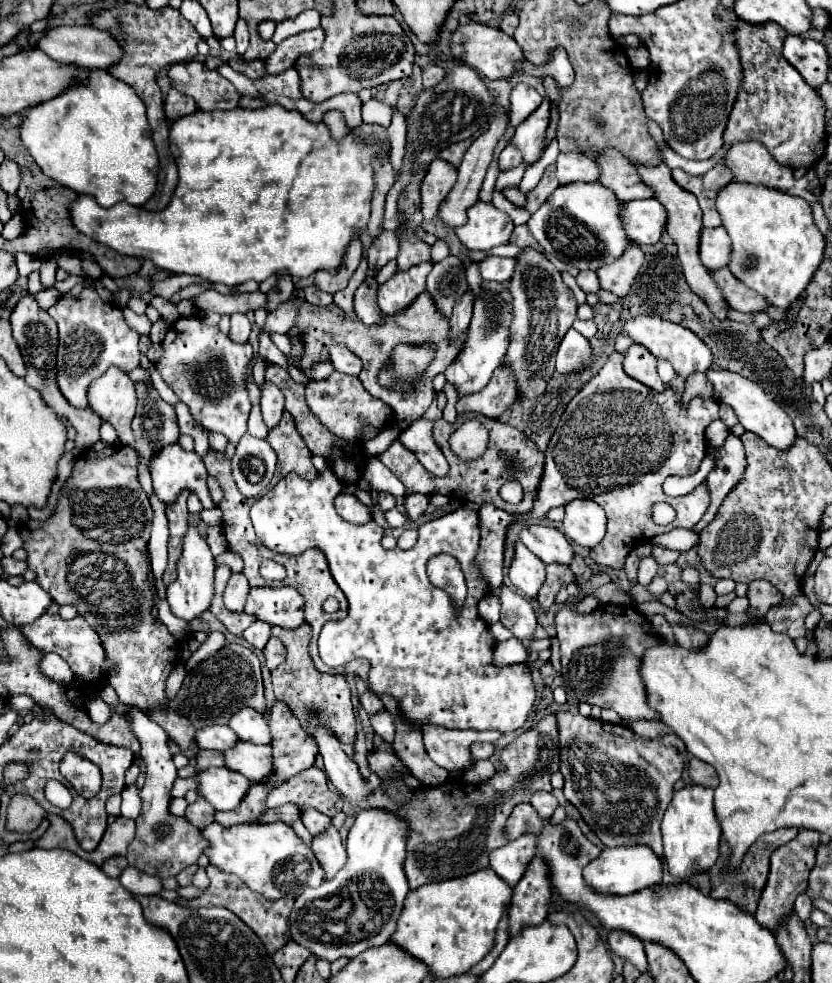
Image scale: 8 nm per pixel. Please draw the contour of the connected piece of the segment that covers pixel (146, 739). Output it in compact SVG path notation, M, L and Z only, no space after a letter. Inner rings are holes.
M133 708L131 714L133 714L133 734L137 736L139 744L141 744L141 756L145 760L147 780L145 780L145 786L141 790L143 810L141 810L139 818L135 820L137 822L137 836L129 844L127 860L131 866L139 868L141 872L165 880L165 878L177 876L181 870L185 870L185 866L195 864L199 860L201 852L207 848L207 840L185 818L173 816L169 812L171 788L173 788L173 782L177 778L177 768L175 768L175 764L171 760L171 752L167 748L167 742L169 742L167 734L163 732L161 726L151 722L145 716L145 712ZM163 826L169 826L169 832L159 834L157 828L163 828Z

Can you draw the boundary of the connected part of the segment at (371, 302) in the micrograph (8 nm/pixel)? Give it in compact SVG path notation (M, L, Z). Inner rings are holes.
M367 278L355 292L355 312L365 324L375 324L381 320L381 310L375 300L377 286L379 284L375 282L375 278Z

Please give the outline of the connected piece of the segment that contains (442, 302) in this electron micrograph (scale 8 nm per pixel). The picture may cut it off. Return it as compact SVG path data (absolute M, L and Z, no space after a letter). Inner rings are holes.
M447 256L441 262L433 264L433 270L427 276L427 292L441 316L449 318L453 312L453 304L469 290L465 264L459 256Z

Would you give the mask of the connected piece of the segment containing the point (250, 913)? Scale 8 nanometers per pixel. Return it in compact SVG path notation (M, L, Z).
M207 866L207 876L211 880L209 888L205 890L203 896L195 898L195 900L187 900L187 902L181 902L183 906L189 906L189 908L201 908L201 906L225 906L227 910L231 910L233 914L237 914L259 938L261 942L265 944L265 950L269 954L281 950L289 940L289 914L291 914L291 908L293 908L293 900L291 898L281 898L281 900L267 900L263 898L261 894L245 888L245 884L241 884L241 880L237 880L237 876L233 874L227 874L227 872L221 872L219 868L215 866Z

